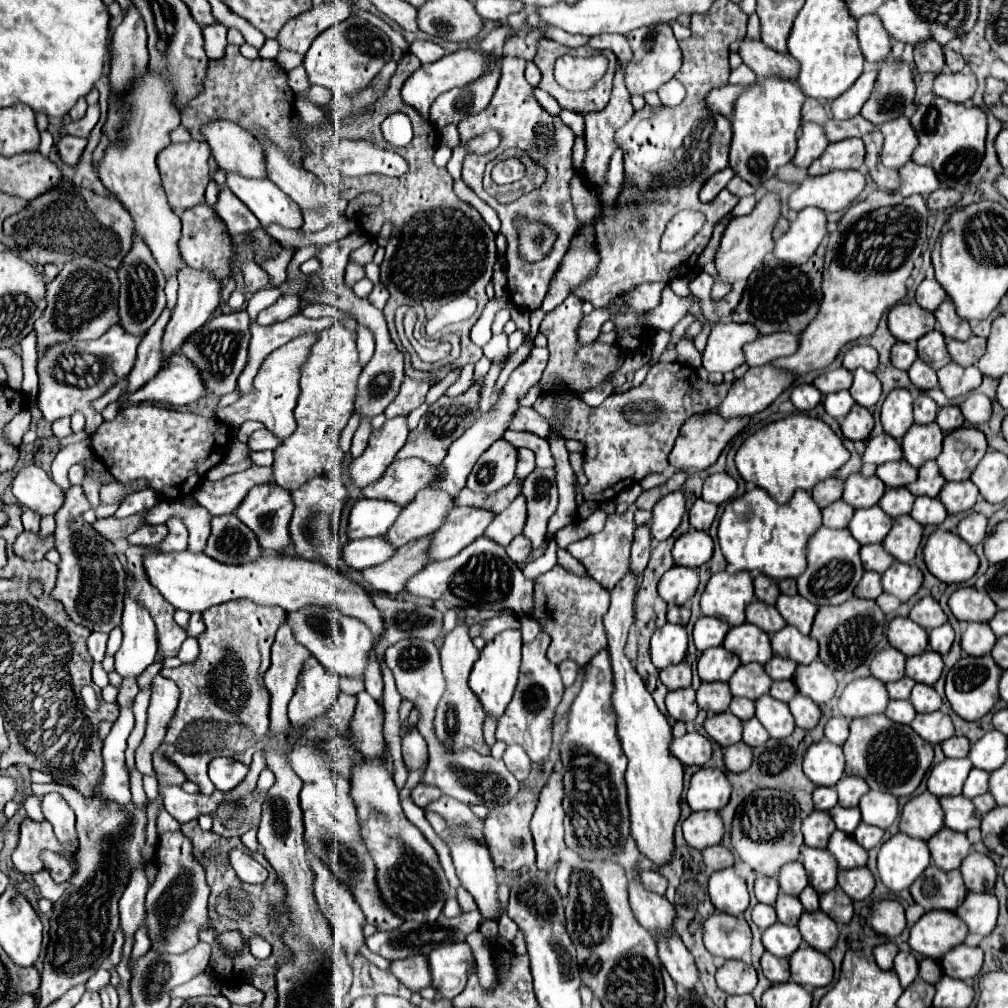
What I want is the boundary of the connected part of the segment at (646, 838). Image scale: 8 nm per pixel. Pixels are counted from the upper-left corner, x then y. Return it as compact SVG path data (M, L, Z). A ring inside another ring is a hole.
M628 572L610 592L610 610L604 616L604 626L608 632L608 650L612 658L616 690L612 694L612 704L618 716L618 736L622 750L628 758L626 784L628 784L628 806L632 820L632 838L642 856L650 858L656 866L672 862L674 856L674 826L680 820L680 796L684 788L682 762L670 754L668 744L672 740L672 728L666 716L658 710L654 698L646 690L644 680L638 676L634 666L624 654L628 630L634 622L634 594L638 586L638 576Z

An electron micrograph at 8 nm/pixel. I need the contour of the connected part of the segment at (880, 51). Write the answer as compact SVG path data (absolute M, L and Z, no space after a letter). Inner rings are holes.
M868 14L858 20L858 40L864 58L872 64L884 60L890 54L892 38L876 14Z

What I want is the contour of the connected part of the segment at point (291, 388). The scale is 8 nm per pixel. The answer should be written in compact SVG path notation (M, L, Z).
M306 332L306 334L300 334L298 338L290 340L288 344L276 348L274 352L270 352L270 356L266 356L266 360L262 362L262 366L252 382L252 390L248 394L244 394L240 400L236 400L234 404L218 408L216 416L222 422L226 422L228 426L240 426L246 420L260 420L260 422L264 422L264 426L270 432L274 432L278 438L286 440L296 428L292 410L294 410L298 394L300 394L300 388L298 388L300 368L304 366L316 338L318 338L316 332Z

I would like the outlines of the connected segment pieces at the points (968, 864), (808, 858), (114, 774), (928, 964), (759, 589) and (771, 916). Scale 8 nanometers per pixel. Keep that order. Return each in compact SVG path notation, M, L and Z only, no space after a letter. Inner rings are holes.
M970 852L960 866L964 884L970 892L992 892L996 882L994 860L982 852Z
M802 846L802 864L808 872L810 886L818 894L824 894L824 892L830 892L830 890L836 888L838 862L834 860L830 850Z
M120 708L120 716L114 722L110 734L104 738L104 776L94 792L94 796L102 796L106 800L114 800L118 804L130 802L128 788L128 770L124 762L126 740L134 728L134 714L130 708Z
M924 958L924 960L920 962L920 972L918 972L918 976L920 976L922 980L926 980L928 984L936 984L936 982L944 976L944 972L942 972L942 968L940 968L940 964L938 964L936 960Z
M762 574L754 580L754 592L756 592L756 598L766 602L766 604L776 604L776 600L780 596L778 582L774 578L768 578Z
M756 904L752 908L752 922L760 928L760 930L766 930L768 926L776 924L776 912L772 906L766 906L766 904Z

